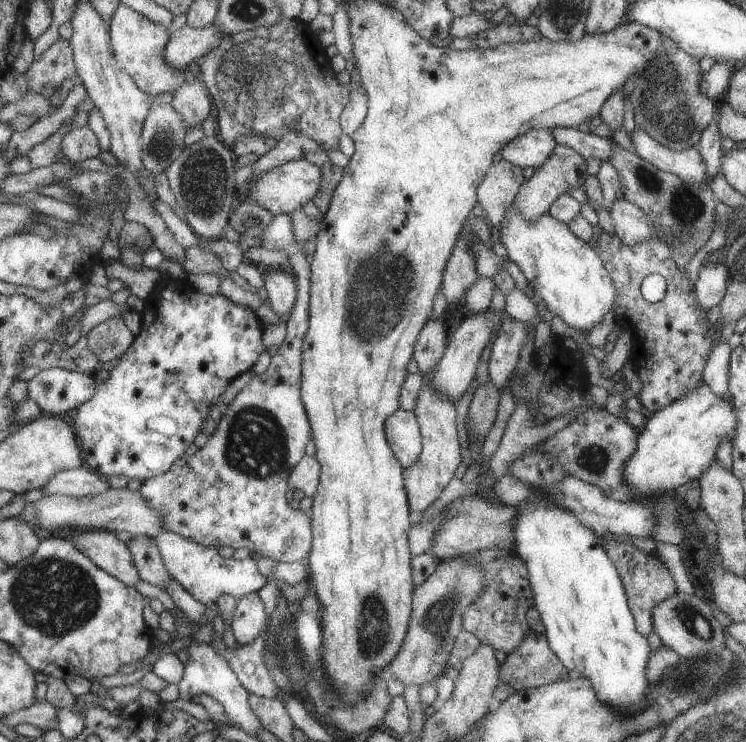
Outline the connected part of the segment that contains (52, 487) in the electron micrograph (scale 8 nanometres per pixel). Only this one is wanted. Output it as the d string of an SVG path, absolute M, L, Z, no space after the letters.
M88 467L64 470L55 474L45 486L41 486L45 495L58 494L71 497L86 497L101 494L109 489L107 479L101 477Z

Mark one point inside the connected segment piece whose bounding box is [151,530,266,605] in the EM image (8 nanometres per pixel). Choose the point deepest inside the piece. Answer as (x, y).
(200, 570)

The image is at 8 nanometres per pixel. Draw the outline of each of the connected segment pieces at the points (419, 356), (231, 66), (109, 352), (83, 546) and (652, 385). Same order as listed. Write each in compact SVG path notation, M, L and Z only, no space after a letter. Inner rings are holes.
M431 318L423 325L415 341L413 360L424 378L429 378L432 375L434 367L443 356L446 342L447 338L441 318Z
M280 17L273 26L242 30L225 34L218 48L204 54L196 61L200 77L214 103L214 115L219 128L221 142L231 149L241 137L247 134L267 135L279 139L283 134L295 132L305 134L327 153L337 150L337 140L343 133L340 124L343 109L350 104L351 89L348 84L339 84L339 67L333 58L327 57L327 50L319 43L315 30L308 22L298 18Z
M120 316L99 322L88 331L87 348L99 362L109 362L119 357L133 342L133 334Z
M68 530L53 536L63 536L65 540L74 543L87 558L91 559L91 562L95 563L95 566L127 583L127 586L137 584L140 579L134 560L131 560L129 547L119 538L115 538L113 532L99 534L89 530Z
M602 232L599 238L595 240L594 250L605 264L617 291L612 305L615 322L620 327L628 329L632 335L630 360L634 373L641 383L640 391L635 397L643 405L643 408L650 413L665 409L671 402L686 397L691 390L703 384L703 367L720 329L716 325L709 326L707 310L699 308L699 304L695 300L694 289L687 278L687 272L673 262L672 251L661 240L653 238L653 240L643 240L639 244L627 246L615 235L611 236L611 234ZM653 273L661 275L667 282L667 286L665 296L657 302L650 303L643 300L640 293L640 284L647 274Z

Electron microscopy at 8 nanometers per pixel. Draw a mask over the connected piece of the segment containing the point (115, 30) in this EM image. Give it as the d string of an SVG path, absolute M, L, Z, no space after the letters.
M121 3L113 10L108 24L111 46L118 65L134 79L145 94L153 98L157 94L174 92L179 86L183 86L183 76L179 72L182 68L171 66L164 56L167 41L170 40L169 28L147 20L140 12Z

